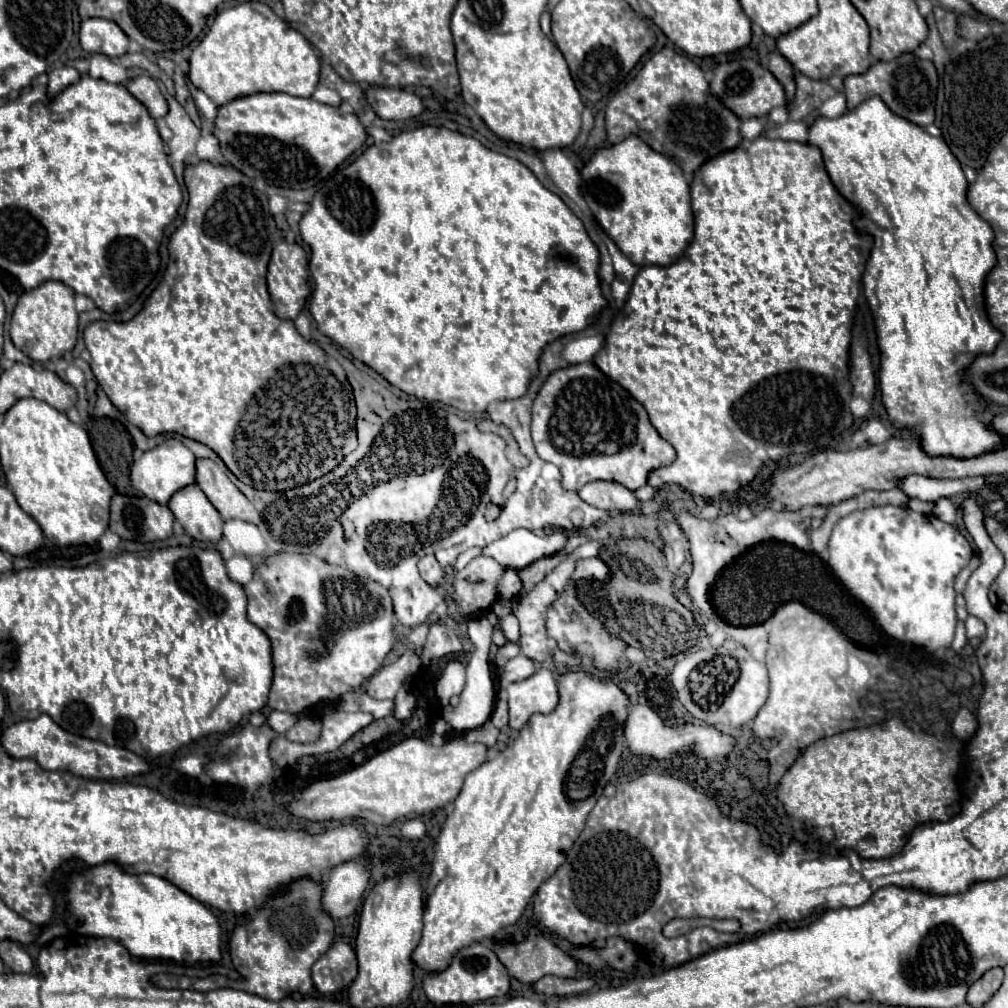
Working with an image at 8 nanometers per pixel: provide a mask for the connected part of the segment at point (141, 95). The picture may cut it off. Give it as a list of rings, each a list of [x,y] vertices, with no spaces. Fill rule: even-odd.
[[[139,75],[139,77],[133,77],[133,79],[127,79],[127,83],[123,83],[127,87],[127,91],[139,99],[151,113],[151,117],[159,119],[159,117],[165,117],[169,107],[167,107],[167,101],[163,99],[157,83],[147,77],[147,75]]]

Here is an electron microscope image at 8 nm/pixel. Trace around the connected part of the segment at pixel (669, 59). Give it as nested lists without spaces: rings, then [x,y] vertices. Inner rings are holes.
[[[668,47],[653,53],[633,81],[609,99],[605,109],[605,129],[611,145],[635,133],[651,135],[653,143],[647,145],[675,161],[689,175],[709,159],[735,149],[741,143],[739,125],[741,119],[711,93],[703,71],[687,55]]]

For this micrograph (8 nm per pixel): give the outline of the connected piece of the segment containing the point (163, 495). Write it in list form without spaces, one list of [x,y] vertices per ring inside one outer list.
[[[167,439],[159,447],[151,449],[151,453],[143,453],[143,457],[135,461],[135,465],[131,467],[131,483],[147,499],[157,501],[159,505],[167,505],[173,493],[195,483],[195,461],[197,457],[181,441]]]

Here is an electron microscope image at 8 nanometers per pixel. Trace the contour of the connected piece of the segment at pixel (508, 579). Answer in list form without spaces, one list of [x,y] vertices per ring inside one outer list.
[[[507,569],[503,573],[503,577],[499,579],[499,583],[497,583],[497,595],[499,595],[499,599],[513,599],[519,593],[519,589],[521,589],[521,581],[517,577],[517,571]]]

